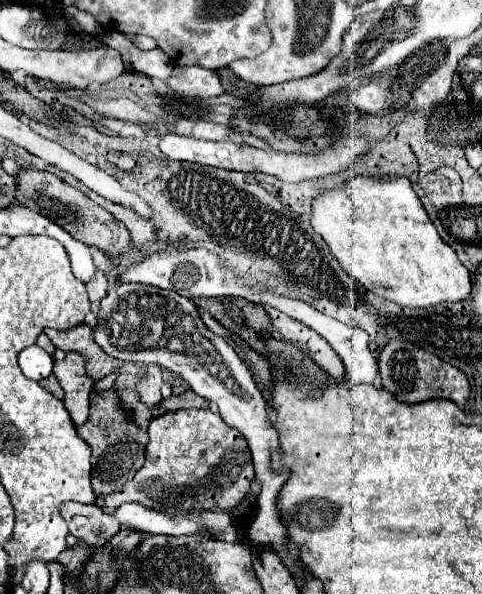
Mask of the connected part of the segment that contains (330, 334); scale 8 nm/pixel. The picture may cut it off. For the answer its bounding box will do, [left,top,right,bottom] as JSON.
[279,298,379,386]

